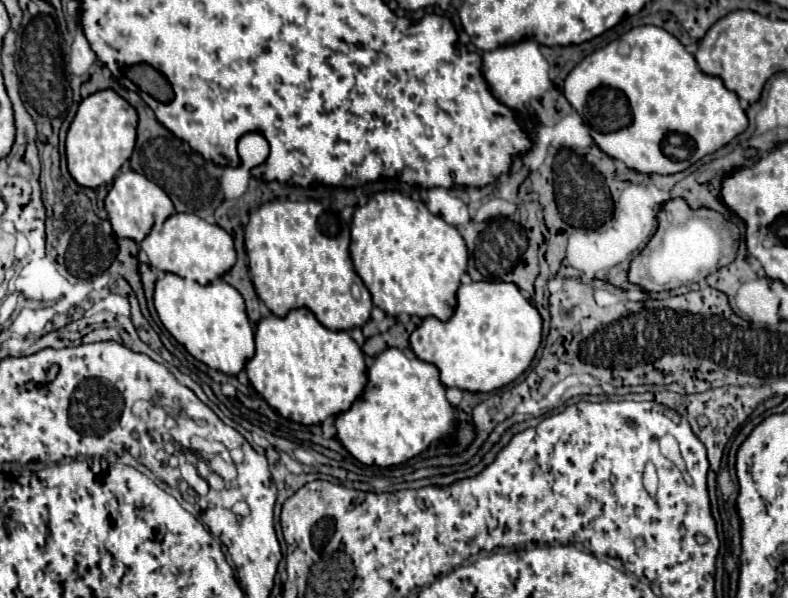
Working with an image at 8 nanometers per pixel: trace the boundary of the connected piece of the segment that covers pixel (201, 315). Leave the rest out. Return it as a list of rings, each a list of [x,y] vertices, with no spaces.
[[[166,272],[156,280],[154,306],[166,330],[200,362],[224,374],[238,374],[254,354],[254,332],[250,328],[244,298],[224,280],[198,284]]]

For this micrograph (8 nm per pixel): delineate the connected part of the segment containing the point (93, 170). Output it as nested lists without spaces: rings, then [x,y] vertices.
[[[100,90],[84,98],[66,136],[66,162],[74,182],[94,190],[98,186],[112,184],[116,172],[132,154],[136,142],[136,124],[136,110],[114,90]]]

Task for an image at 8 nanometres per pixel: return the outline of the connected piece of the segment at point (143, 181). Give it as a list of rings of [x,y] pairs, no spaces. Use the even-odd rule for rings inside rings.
[[[128,170],[128,172],[120,172],[104,200],[104,208],[108,212],[108,218],[110,218],[110,224],[112,224],[112,230],[118,238],[132,238],[136,242],[142,242],[144,236],[150,232],[152,224],[154,224],[154,214],[156,214],[156,208],[160,206],[168,206],[170,214],[172,214],[172,202],[170,198],[166,196],[166,192],[156,186],[154,182],[150,182],[148,178],[144,178],[142,174],[134,172],[134,170]]]

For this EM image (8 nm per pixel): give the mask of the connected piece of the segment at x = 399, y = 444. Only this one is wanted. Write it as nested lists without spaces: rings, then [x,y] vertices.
[[[388,348],[368,366],[366,378],[368,384],[362,396],[350,410],[334,418],[338,440],[362,464],[398,466],[452,430],[452,404],[444,396],[436,366],[414,356],[408,358],[398,348]]]

